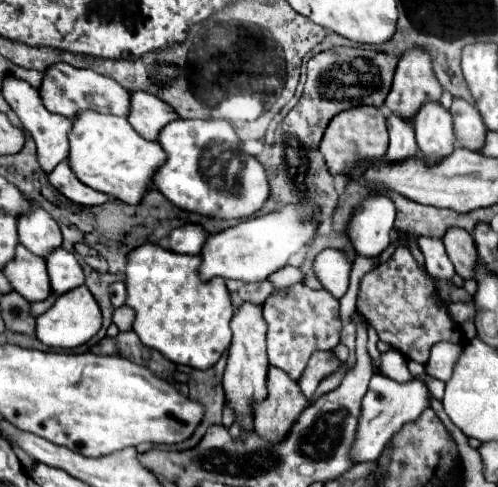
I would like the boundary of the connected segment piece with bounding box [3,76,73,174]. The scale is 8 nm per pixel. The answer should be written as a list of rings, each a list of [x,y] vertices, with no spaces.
[[[5,76],[3,78],[3,98],[7,100],[7,104],[11,106],[11,110],[19,116],[23,128],[27,132],[31,132],[35,144],[37,144],[37,158],[39,158],[39,164],[41,168],[49,174],[61,160],[67,158],[67,132],[71,130],[71,118],[67,116],[59,116],[59,114],[51,114],[41,98],[39,98],[39,92],[25,80],[17,80],[13,76]]]

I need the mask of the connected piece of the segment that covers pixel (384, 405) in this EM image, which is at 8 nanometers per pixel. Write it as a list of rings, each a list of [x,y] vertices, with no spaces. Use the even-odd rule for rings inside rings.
[[[373,374],[369,382],[369,390],[363,398],[363,414],[357,428],[357,438],[351,448],[355,462],[377,460],[387,442],[409,422],[415,422],[427,408],[431,406],[431,392],[423,380],[409,380],[409,382],[395,382],[383,374]]]

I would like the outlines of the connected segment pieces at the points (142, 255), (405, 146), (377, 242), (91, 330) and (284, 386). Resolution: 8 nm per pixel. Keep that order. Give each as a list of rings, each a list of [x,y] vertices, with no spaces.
[[[143,244],[127,254],[127,306],[135,310],[133,330],[141,338],[141,342],[153,350],[159,350],[165,358],[175,364],[187,364],[193,368],[207,368],[213,366],[219,356],[231,344],[231,328],[229,320],[233,316],[233,304],[229,298],[229,290],[225,286],[225,278],[211,278],[209,282],[201,280],[199,266],[201,256],[177,254],[171,250],[161,248],[159,244]]]
[[[391,112],[387,116],[387,130],[389,130],[389,150],[385,154],[387,162],[411,158],[417,154],[415,128],[409,118],[401,118]]]
[[[371,196],[351,218],[349,238],[359,256],[379,256],[391,242],[395,206],[385,196]]]
[[[85,284],[57,296],[55,304],[37,318],[37,338],[53,348],[75,348],[81,344],[87,344],[101,328],[103,316],[97,300],[87,290]]]
[[[269,366],[267,372],[267,398],[253,406],[253,428],[267,440],[279,442],[291,428],[291,422],[307,406],[305,394],[297,382],[291,380],[283,370]]]

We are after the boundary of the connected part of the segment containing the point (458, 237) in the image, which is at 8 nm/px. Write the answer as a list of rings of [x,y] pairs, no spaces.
[[[449,228],[443,236],[443,244],[457,274],[461,278],[473,278],[473,266],[477,262],[477,248],[473,236],[463,228]]]

